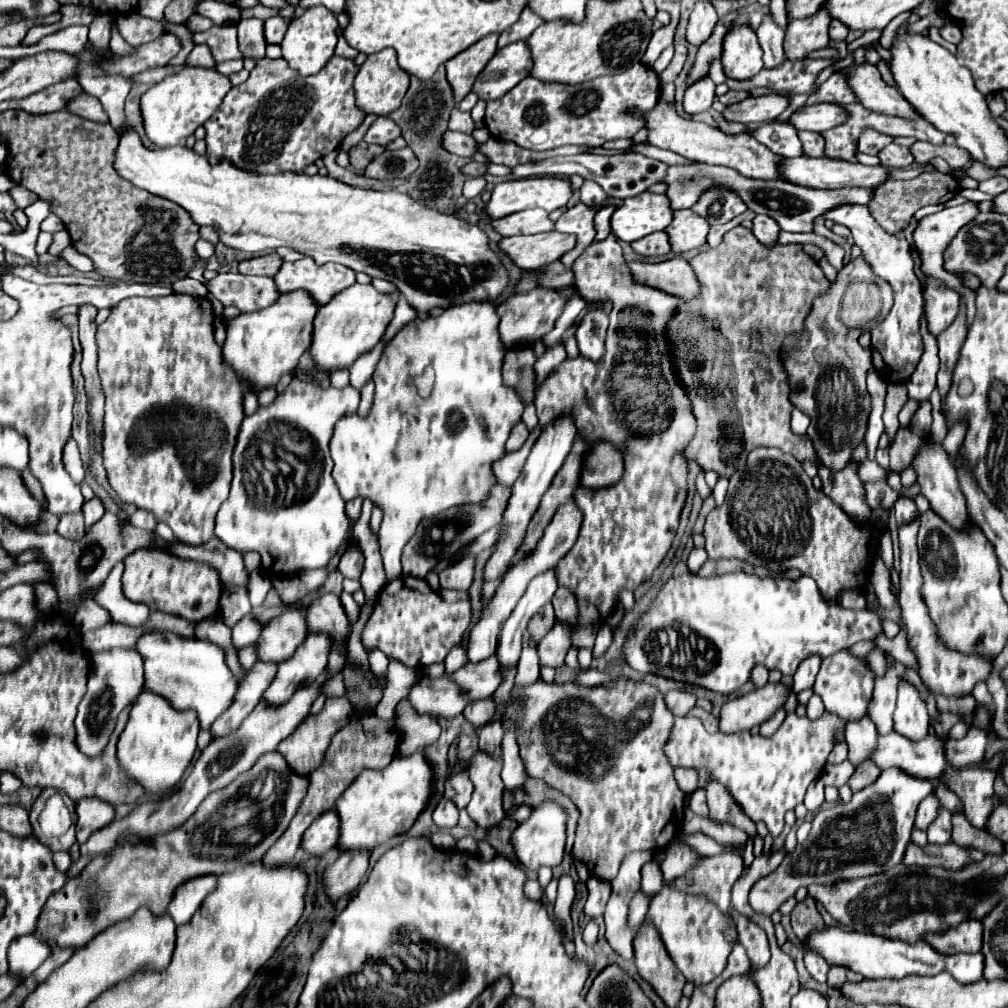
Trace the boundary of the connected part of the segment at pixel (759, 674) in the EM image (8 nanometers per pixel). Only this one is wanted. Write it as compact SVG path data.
M757 665L751 671L751 680L757 688L761 688L768 683L769 671L763 665Z

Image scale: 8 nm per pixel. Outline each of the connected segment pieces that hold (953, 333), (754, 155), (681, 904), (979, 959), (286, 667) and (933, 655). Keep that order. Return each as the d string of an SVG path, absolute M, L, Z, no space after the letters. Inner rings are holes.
M960 312L960 316L946 328L942 334L938 334L938 356L940 356L940 370L938 370L938 392L942 400L946 398L950 386L952 386L952 372L956 368L956 362L960 358L960 350L966 340L966 316Z
M658 102L658 106L650 114L646 114L646 120L648 120L648 130L650 130L648 142L656 148L672 150L680 156L686 156L690 160L698 160L704 164L734 168L744 178L780 180L780 166L782 166L784 156L774 154L770 148L762 146L750 134L724 134L720 129L707 126L703 122L686 120L676 112L676 108L664 102Z
M666 886L660 894L652 898L648 910L648 922L654 922L674 964L684 974L684 978L692 980L696 986L714 980L724 970L732 944L738 940L736 930L726 926L724 914L712 900L705 896L692 896L674 890L670 886Z
M826 924L820 930L812 930L802 942L804 950L818 952L830 966L846 966L854 972L860 972L864 978L904 978L906 974L918 976L934 976L940 972L952 974L958 982L972 984L984 978L984 954L976 952L960 952L960 954L942 954L932 948L928 942L918 942L914 946L906 942L894 942L890 938L882 938L870 932L844 930L840 924Z
M310 632L310 638L302 642L298 654L286 662L278 662L278 672L270 686L264 690L264 702L270 706L286 704L294 692L298 692L306 682L314 682L326 668L330 654L330 640L326 634Z
M916 514L910 522L900 526L900 560L902 562L900 562L898 602L902 608L902 620L906 624L908 646L920 662L920 676L928 688L932 688L934 692L950 694L950 696L962 696L966 692L972 692L972 688L978 680L986 680L992 666L988 662L982 662L982 658L958 654L954 650L948 650L946 644L942 644L936 624L930 618L928 606L922 598L922 572L920 572L920 564L918 564L920 556L918 556L918 546L916 546L918 528L920 528L920 514Z

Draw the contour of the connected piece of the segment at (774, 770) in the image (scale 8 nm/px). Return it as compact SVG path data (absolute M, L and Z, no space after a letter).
M826 710L816 720L788 714L784 724L770 738L750 734L748 730L734 734L718 732L712 736L704 730L700 718L676 716L664 744L664 754L672 768L696 768L700 774L698 788L704 788L708 778L716 778L724 786L730 786L730 794L742 802L746 814L750 814L754 822L766 822L770 834L776 838L784 828L784 814L800 804L808 784L820 778L826 758L834 748L834 738L836 734L846 732L846 724L848 722L844 718Z

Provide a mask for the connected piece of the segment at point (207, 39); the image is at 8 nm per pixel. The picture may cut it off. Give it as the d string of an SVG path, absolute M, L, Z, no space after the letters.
M212 26L206 32L192 34L194 44L206 44L212 50L216 64L242 58L236 42L236 26Z

